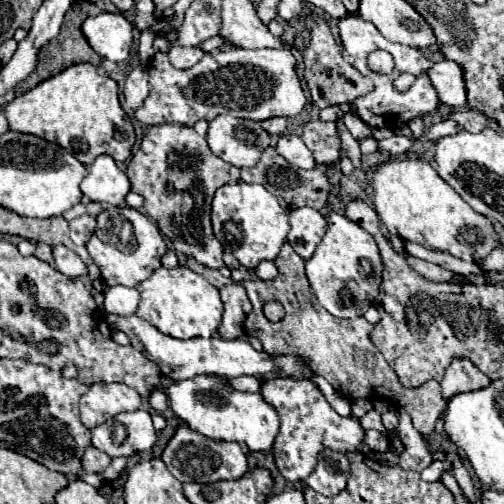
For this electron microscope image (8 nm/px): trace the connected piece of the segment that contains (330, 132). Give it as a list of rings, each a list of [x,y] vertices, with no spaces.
[[[310,121],[304,125],[304,135],[302,135],[306,147],[314,153],[316,163],[330,165],[338,161],[340,157],[340,139],[336,135],[336,125],[334,123],[324,123],[324,121]]]

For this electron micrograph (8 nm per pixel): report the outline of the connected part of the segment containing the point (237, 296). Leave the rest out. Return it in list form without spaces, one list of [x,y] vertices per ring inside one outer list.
[[[226,285],[220,289],[222,303],[224,303],[224,313],[222,313],[222,325],[220,325],[220,337],[222,339],[238,339],[244,329],[246,315],[252,311],[250,299],[246,291],[240,285]]]

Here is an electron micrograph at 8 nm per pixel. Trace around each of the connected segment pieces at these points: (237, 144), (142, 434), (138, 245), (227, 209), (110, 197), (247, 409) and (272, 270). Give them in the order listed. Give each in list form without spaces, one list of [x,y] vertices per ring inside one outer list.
[[[218,115],[210,121],[206,141],[216,157],[238,169],[256,167],[264,149],[272,143],[258,121],[232,115]]]
[[[138,409],[132,413],[120,413],[116,417],[124,417],[124,423],[118,419],[108,419],[92,429],[92,445],[96,449],[104,451],[112,459],[130,457],[134,453],[152,449],[156,443],[156,431],[148,411]]]
[[[112,207],[98,215],[98,227],[86,243],[86,249],[94,263],[100,267],[102,279],[108,285],[134,287],[140,281],[148,279],[152,271],[160,267],[160,259],[166,253],[166,243],[156,223],[146,215],[130,207]]]
[[[230,181],[222,185],[212,201],[212,227],[226,253],[232,253],[246,269],[254,269],[262,259],[276,259],[290,231],[288,215],[276,197],[260,185]]]
[[[100,155],[88,167],[88,175],[82,179],[80,189],[90,201],[124,205],[124,197],[130,191],[130,183],[110,155]]]
[[[198,375],[186,381],[170,385],[168,399],[172,411],[196,433],[214,441],[244,443],[250,451],[270,453],[278,435],[280,419],[272,405],[268,405],[260,393],[242,393],[232,389],[224,377]]]
[[[264,261],[264,263],[260,263],[254,271],[256,271],[256,275],[258,275],[260,279],[274,279],[274,277],[278,275],[278,269],[276,269],[274,261]]]

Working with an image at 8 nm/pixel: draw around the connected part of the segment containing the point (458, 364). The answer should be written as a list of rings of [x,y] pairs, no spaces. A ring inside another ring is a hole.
[[[454,359],[444,379],[440,381],[444,401],[450,401],[458,393],[470,393],[488,387],[490,379],[480,373],[468,359]]]

